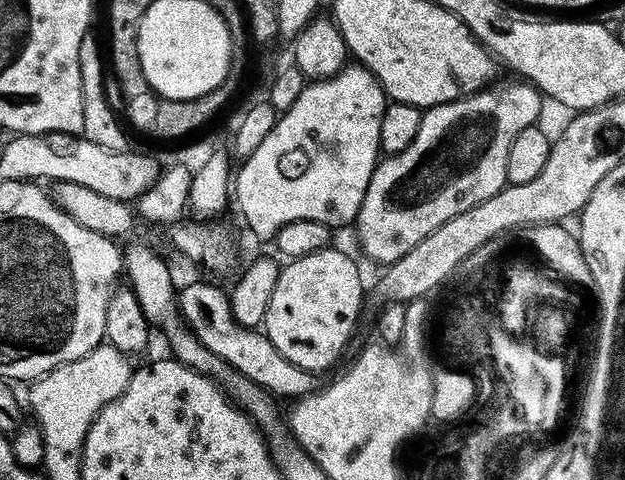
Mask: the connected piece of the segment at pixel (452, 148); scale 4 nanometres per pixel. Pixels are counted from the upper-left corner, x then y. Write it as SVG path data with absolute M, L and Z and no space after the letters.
M525 80L514 81L518 82L506 82L503 86L494 84L487 89L479 90L477 94L468 94L464 98L457 98L454 102L445 102L439 106L429 107L420 120L420 132L416 132L416 140L412 140L412 144L408 144L408 148L404 148L404 152L391 154L379 161L372 172L372 180L368 184L368 192L364 192L362 207L356 219L361 253L367 259L379 264L391 264L400 260L409 249L415 248L416 244L424 240L429 233L435 232L446 221L452 220L458 213L468 212L473 206L480 205L482 201L496 196L497 193L504 189L507 185L508 148L512 148L512 140L516 140L516 136L520 136L520 132L524 128L533 126L539 121L538 113L542 110L542 102L544 103L543 95L537 86Z

